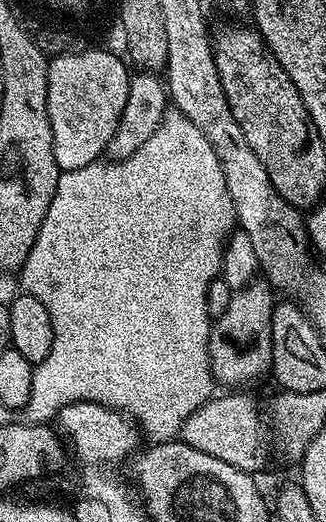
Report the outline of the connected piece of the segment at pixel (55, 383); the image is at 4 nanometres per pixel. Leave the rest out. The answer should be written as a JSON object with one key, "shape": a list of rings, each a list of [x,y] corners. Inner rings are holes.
{"shape":[[[174,110],[168,111],[163,121],[157,126],[157,130],[153,130],[153,134],[149,134],[149,138],[145,138],[144,144],[137,150],[133,150],[133,154],[129,154],[129,158],[114,162],[96,162],[89,166],[81,166],[81,170],[60,172],[57,178],[57,190],[53,190],[53,202],[49,202],[49,210],[45,214],[45,222],[41,222],[41,230],[29,250],[29,258],[25,258],[23,267],[17,273],[19,284],[23,287],[20,289],[26,295],[37,298],[37,302],[41,302],[41,306],[45,306],[45,310],[49,310],[49,318],[53,318],[53,350],[49,350],[49,354],[40,364],[34,365],[33,390],[31,391],[29,402],[21,409],[22,419],[29,424],[45,424],[54,421],[58,417],[59,411],[65,406],[76,404],[82,400],[88,400],[106,408],[116,408],[117,411],[130,416],[135,421],[144,441],[151,444],[163,444],[166,440],[176,439],[182,433],[185,418],[189,418],[189,414],[193,414],[193,410],[200,408],[213,395],[213,389],[211,389],[213,377],[211,374],[211,363],[209,362],[209,338],[211,337],[213,320],[207,314],[207,290],[211,285],[211,281],[219,276],[219,267],[223,261],[223,248],[226,246],[232,232],[236,231],[236,228],[237,221],[235,219],[235,211],[233,210],[233,202],[229,198],[229,190],[225,190],[225,178],[221,174],[219,159],[213,154],[213,148],[209,146],[209,142],[201,134],[201,130],[197,130],[197,126],[193,126],[193,122],[189,122],[187,116],[183,116],[180,112]]]}

